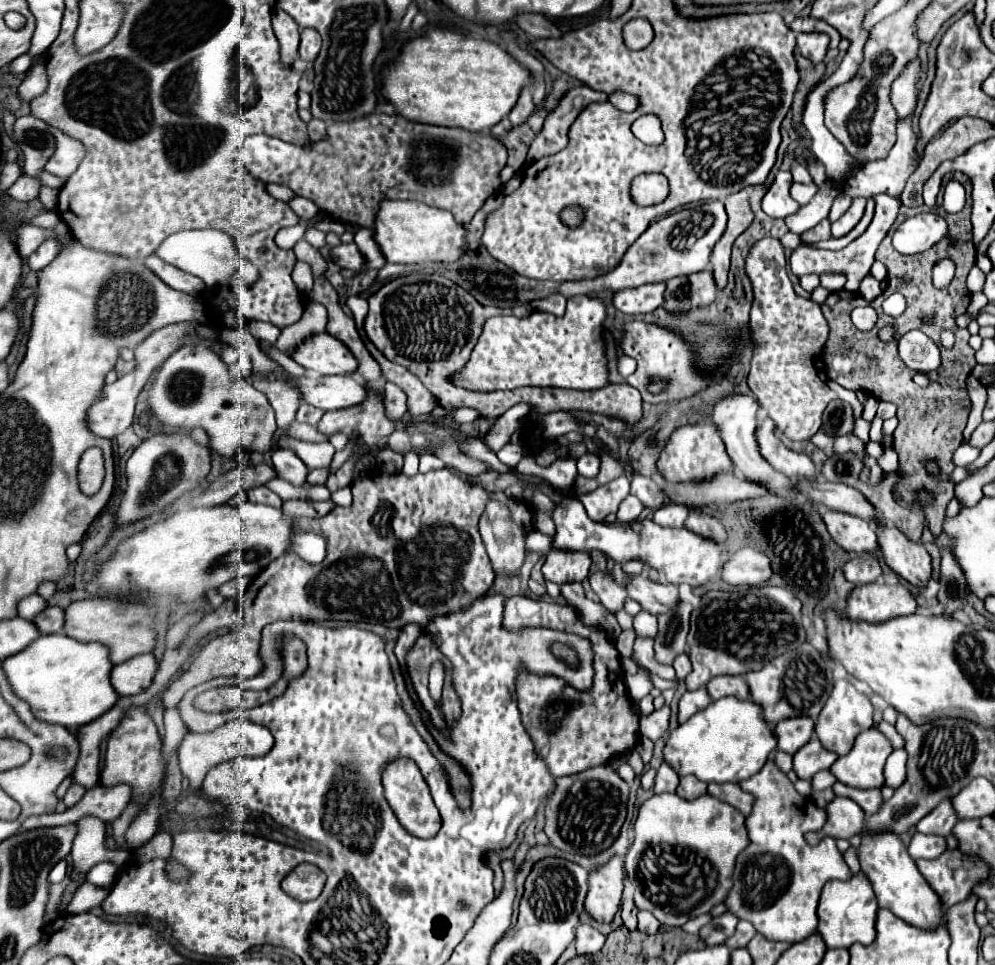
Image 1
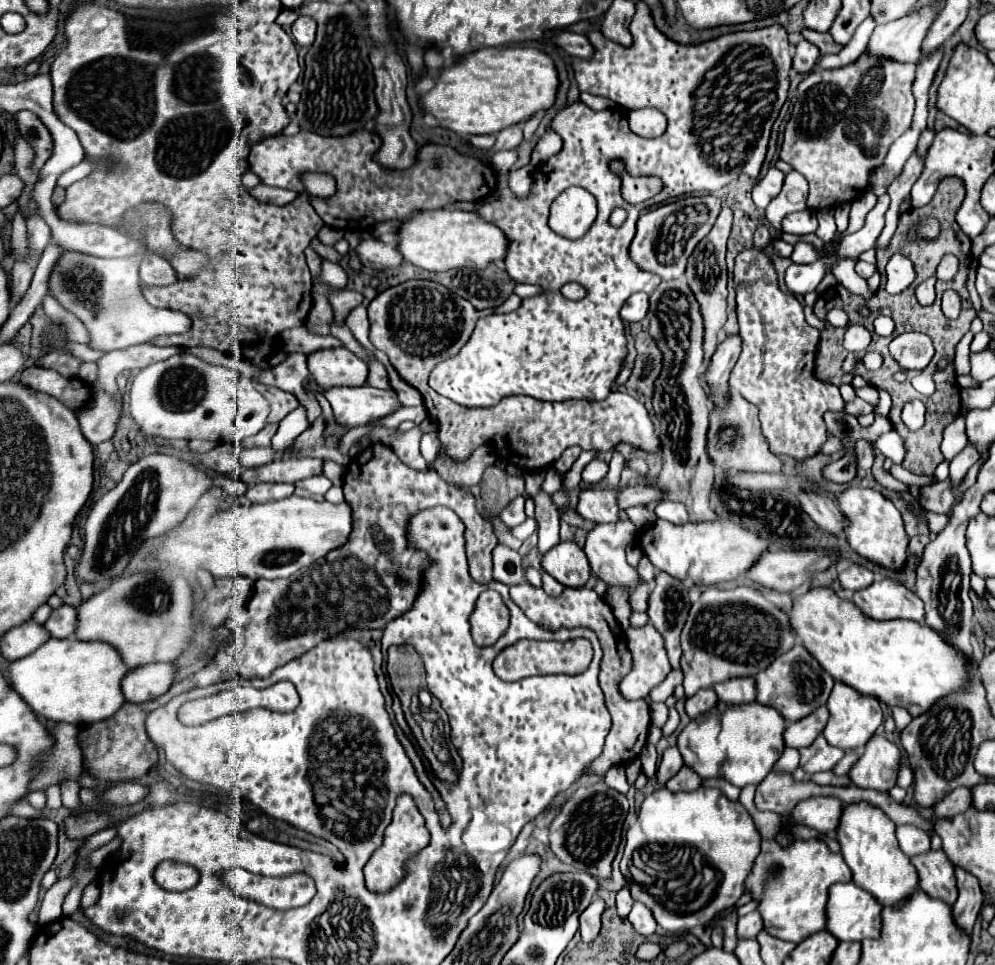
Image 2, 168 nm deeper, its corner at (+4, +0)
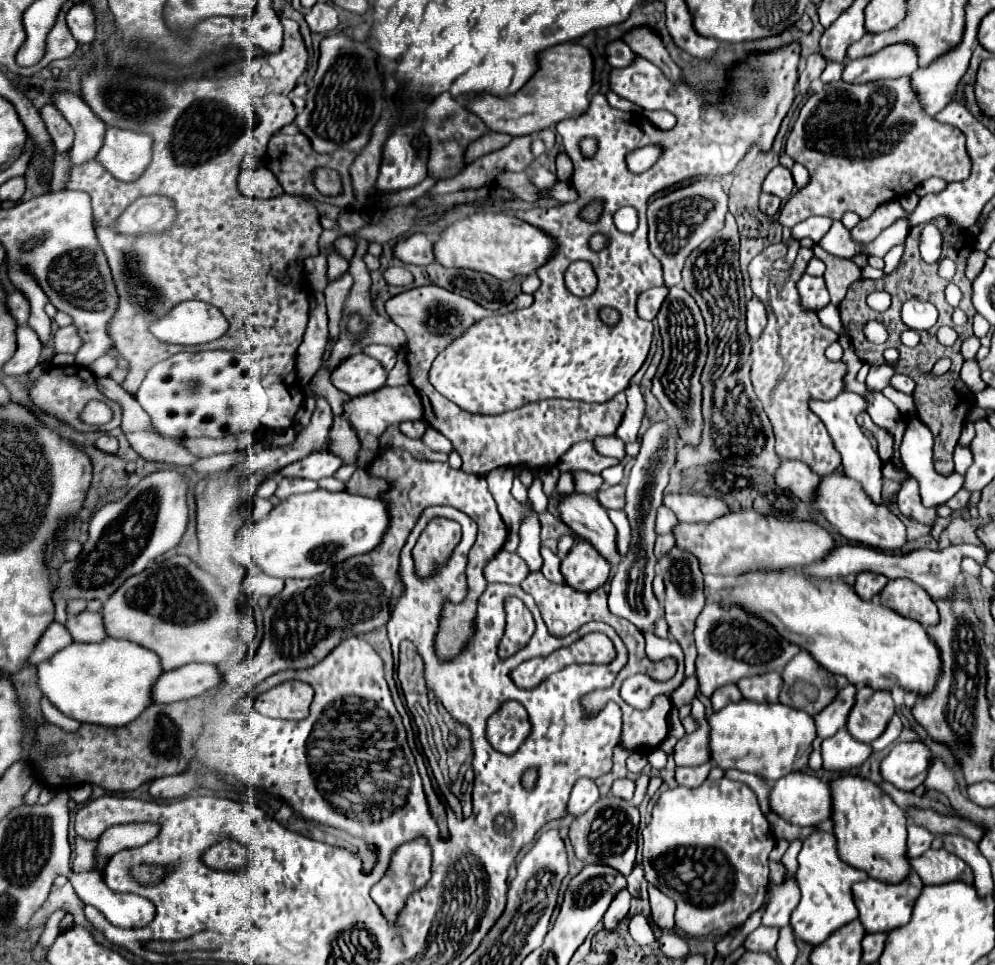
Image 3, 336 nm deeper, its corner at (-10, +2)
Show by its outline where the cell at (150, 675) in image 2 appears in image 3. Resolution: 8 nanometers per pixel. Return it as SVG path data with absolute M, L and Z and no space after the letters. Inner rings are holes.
M192 663L174 671L164 671L154 687L152 701L156 703L174 703L190 697L198 697L204 691L216 687L220 683L220 675L214 665L208 663Z

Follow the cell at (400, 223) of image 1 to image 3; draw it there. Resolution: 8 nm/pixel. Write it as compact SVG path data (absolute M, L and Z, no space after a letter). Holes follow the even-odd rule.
M474 213L470 217L448 223L434 243L434 259L444 267L464 267L488 273L508 281L516 275L534 273L554 253L554 239L514 215L506 213Z

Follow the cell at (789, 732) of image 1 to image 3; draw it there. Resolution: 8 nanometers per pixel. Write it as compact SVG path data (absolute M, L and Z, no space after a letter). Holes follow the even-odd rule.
M848 685L844 687L836 699L832 701L832 705L828 705L828 709L820 711L814 721L816 721L816 733L820 739L828 739L832 737L838 729L842 729L846 725L848 713L854 705L854 695L856 695L856 687Z

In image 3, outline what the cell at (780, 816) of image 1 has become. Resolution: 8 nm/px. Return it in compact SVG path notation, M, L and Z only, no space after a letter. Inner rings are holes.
M816 831L804 839L798 863L800 867L796 873L796 883L800 887L802 899L798 907L792 911L790 925L798 939L810 945L820 945L832 931L840 929L842 925L848 925L858 917L858 909L852 901L850 887L856 881L868 879L868 875L862 869L850 867L840 859L836 849L836 837L826 831Z

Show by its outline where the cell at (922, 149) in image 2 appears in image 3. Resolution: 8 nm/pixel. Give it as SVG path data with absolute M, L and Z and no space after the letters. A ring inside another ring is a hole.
M910 77L872 81L868 85L848 85L846 81L826 83L822 89L812 93L800 109L794 129L786 139L786 153L810 171L810 183L792 195L782 207L778 223L784 227L794 227L804 221L804 215L840 219L846 211L854 211L866 219L880 203L914 191L930 177L962 181L970 175L970 159L964 149L962 131L924 115L924 107L920 107Z

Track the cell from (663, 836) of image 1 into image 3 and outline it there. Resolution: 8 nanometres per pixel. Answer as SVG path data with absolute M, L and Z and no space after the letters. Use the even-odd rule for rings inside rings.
M718 779L718 781L704 781L704 785L696 787L696 789L688 789L688 787L676 787L676 789L668 789L660 795L658 803L654 805L652 811L652 821L648 823L648 827L642 831L644 837L644 849L642 849L642 861L644 861L644 873L646 873L646 881L650 885L656 885L656 889L660 889L662 893L668 893L668 897L674 899L676 903L676 927L686 933L688 937L706 937L706 935L726 935L728 931L740 927L748 915L752 911L756 911L762 901L764 901L764 893L768 889L768 855L776 845L776 839L770 831L770 825L766 821L766 817L760 811L758 799L756 795L740 781L730 781L730 779Z

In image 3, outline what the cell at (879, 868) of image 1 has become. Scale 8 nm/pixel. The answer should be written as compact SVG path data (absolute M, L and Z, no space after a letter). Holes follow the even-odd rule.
M840 777L832 785L832 821L840 857L884 883L908 879L910 861L906 855L906 813L878 785L862 777Z

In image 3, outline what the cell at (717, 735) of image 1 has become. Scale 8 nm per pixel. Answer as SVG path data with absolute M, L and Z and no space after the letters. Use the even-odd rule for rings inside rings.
M742 699L712 713L708 725L710 759L716 767L754 773L766 781L778 781L792 771L804 769L812 753L812 741L816 739L812 717L782 703L760 705Z

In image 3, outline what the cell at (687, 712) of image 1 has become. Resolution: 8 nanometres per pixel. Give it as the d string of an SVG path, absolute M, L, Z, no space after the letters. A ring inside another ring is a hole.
M724 685L724 687L716 689L710 699L712 699L712 709L714 709L714 711L720 711L724 705L740 701L742 695L740 695L740 691L738 691L736 685Z

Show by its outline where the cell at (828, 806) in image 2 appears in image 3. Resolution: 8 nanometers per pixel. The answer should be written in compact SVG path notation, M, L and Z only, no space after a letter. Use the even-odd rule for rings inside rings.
M790 773L774 783L770 793L770 807L794 825L818 825L826 819L832 819L832 791L826 781L814 775Z

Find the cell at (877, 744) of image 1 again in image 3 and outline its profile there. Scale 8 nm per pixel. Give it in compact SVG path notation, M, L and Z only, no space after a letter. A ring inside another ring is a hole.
M920 741L896 743L880 765L880 775L898 789L912 791L922 785L930 769L930 751Z

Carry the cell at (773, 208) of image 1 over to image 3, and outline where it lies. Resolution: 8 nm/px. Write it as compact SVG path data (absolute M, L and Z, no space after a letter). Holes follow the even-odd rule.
M782 165L774 167L768 173L768 177L766 177L764 185L762 185L762 191L772 193L772 195L776 195L780 199L788 199L792 195L792 191L794 191L794 179L792 179L790 169L786 169Z

